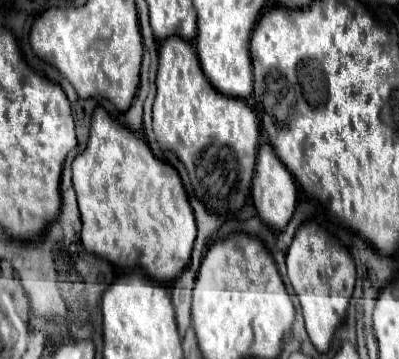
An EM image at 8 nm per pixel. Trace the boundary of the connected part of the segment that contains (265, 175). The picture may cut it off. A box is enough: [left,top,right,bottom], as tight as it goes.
[251,142,297,232]

